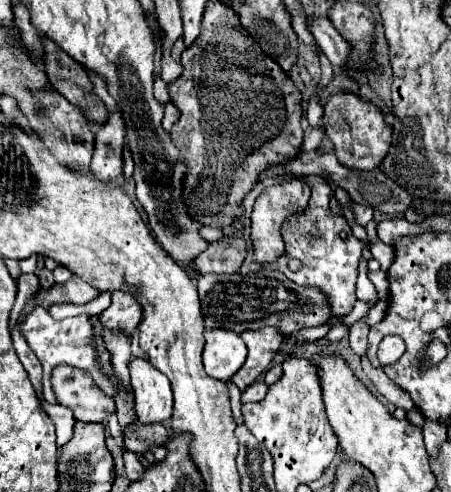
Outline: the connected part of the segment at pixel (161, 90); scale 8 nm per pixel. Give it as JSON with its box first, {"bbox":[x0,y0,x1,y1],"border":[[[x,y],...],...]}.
{"bbox":[154,76,170,104],"border":[[[156,76],[156,78],[154,78],[154,96],[156,96],[156,100],[158,100],[158,102],[162,102],[162,104],[168,104],[168,102],[170,102],[168,84],[166,84],[160,76]]]}

